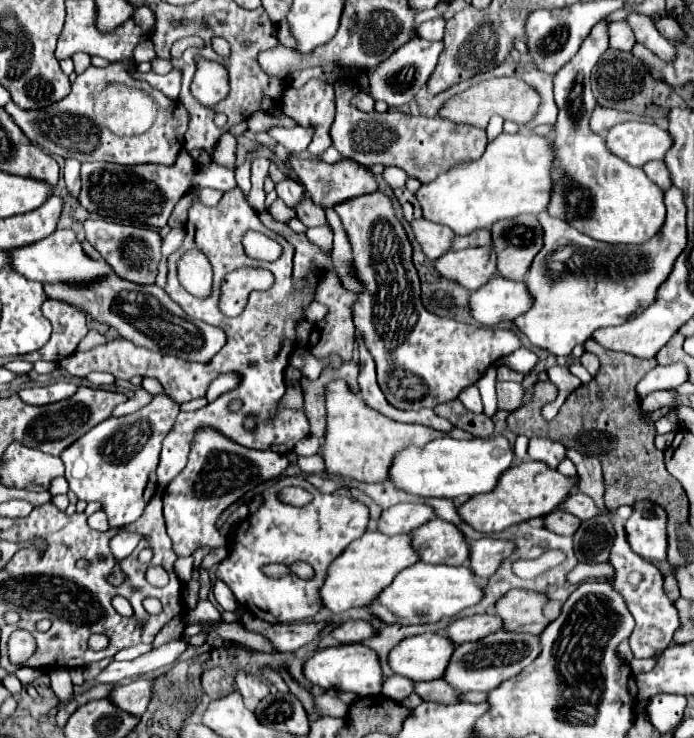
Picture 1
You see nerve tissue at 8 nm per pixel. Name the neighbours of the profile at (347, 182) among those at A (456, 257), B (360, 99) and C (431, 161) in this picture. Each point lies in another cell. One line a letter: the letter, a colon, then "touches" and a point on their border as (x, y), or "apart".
A: apart
B: apart
C: touches (357, 162)

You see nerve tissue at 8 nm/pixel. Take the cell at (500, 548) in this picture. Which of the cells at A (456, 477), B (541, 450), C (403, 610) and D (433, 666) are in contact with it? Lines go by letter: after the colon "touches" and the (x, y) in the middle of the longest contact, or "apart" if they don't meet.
A: apart
B: apart
C: touches (473, 573)
D: apart

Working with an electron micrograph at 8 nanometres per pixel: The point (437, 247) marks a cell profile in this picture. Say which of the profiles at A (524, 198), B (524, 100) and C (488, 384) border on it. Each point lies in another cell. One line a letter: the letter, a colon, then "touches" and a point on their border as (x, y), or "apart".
A: touches (440, 224)
B: apart
C: apart

